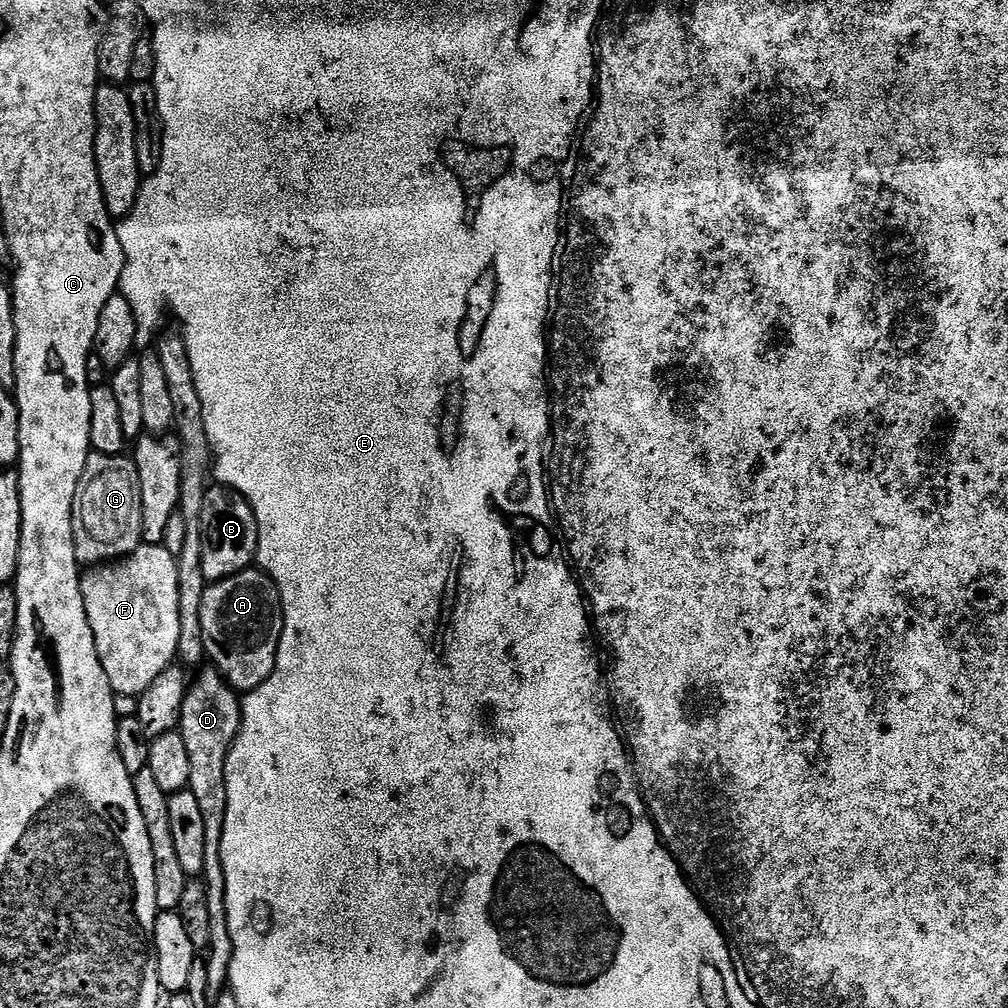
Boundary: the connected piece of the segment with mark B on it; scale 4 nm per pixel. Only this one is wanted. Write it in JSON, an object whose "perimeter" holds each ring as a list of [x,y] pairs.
{"perimeter":[[[227,486],[209,487],[204,503],[204,549],[202,574],[205,581],[225,580],[253,567],[258,550],[258,522],[241,492]]]}

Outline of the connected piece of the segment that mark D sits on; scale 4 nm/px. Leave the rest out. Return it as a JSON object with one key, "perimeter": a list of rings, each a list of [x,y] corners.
{"perimeter":[[[215,667],[203,669],[200,677],[188,685],[188,693],[182,702],[182,718],[178,731],[186,738],[186,750],[190,750],[190,782],[188,788],[198,798],[202,818],[206,821],[206,866],[202,879],[208,885],[210,902],[210,947],[206,952],[206,978],[208,998],[215,1002],[229,987],[228,967],[232,961],[232,939],[226,918],[226,878],[222,870],[222,834],[228,809],[226,794],[226,762],[228,751],[240,733],[242,700],[235,688],[216,671]]]}

